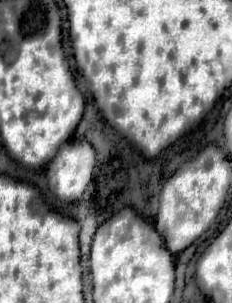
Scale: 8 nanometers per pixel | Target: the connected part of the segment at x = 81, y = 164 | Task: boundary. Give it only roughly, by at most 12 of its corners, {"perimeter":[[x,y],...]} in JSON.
{"perimeter":[[68,141],[46,169],[50,191],[76,203],[92,181],[96,153]]}

